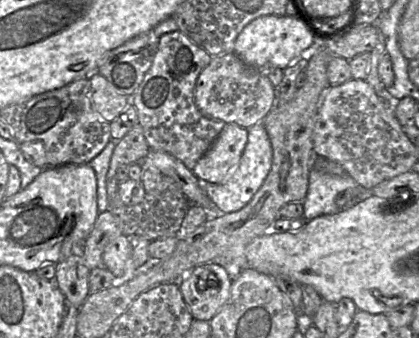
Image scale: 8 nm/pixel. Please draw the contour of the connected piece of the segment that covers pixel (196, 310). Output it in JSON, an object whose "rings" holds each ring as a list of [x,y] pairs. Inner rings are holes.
{"rings":[[[207,263],[193,268],[177,284],[193,319],[210,322],[228,300],[232,281],[233,277],[228,269],[219,264]],[[211,271],[217,275],[220,281],[216,294],[208,291],[201,292],[196,286],[198,278],[203,276],[201,274]]]}

